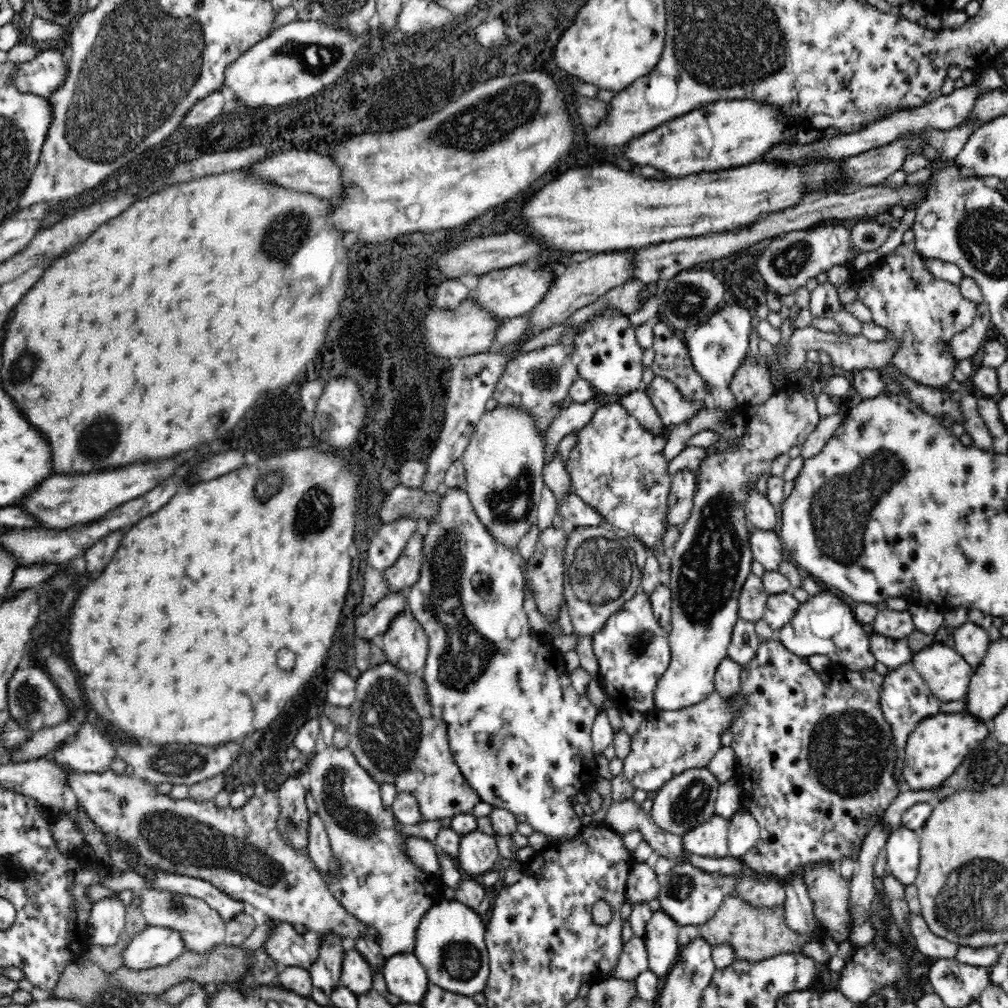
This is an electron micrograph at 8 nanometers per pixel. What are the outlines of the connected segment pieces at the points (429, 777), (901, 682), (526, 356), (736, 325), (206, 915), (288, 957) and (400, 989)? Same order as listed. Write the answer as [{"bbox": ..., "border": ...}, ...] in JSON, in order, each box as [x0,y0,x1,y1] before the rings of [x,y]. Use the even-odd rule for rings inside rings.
[{"bbox":[346,656,481,820],"border":[[[384,656],[384,660],[376,666],[371,666],[367,673],[361,673],[361,675],[356,680],[355,688],[356,698],[354,702],[350,704],[349,708],[351,710],[351,719],[346,726],[347,731],[350,734],[348,747],[354,753],[355,758],[358,759],[362,768],[366,773],[370,773],[372,779],[377,780],[380,784],[384,782],[392,782],[394,786],[399,791],[411,792],[416,799],[418,799],[418,804],[420,807],[421,820],[441,820],[443,818],[452,818],[457,814],[468,814],[471,810],[478,804],[481,800],[478,793],[466,782],[466,777],[462,775],[462,771],[456,761],[454,760],[450,745],[449,745],[449,734],[446,721],[442,720],[439,716],[433,714],[433,708],[431,707],[429,696],[427,695],[427,686],[423,677],[414,674],[413,672],[404,672],[400,670],[397,666],[394,666],[388,659]]]},{"bbox":[880,663,940,786],"border":[[[910,663],[903,664],[897,669],[892,669],[883,677],[883,687],[880,695],[880,706],[884,713],[885,721],[890,725],[894,747],[896,747],[896,762],[893,776],[900,781],[902,786],[902,768],[904,764],[905,746],[907,738],[914,732],[919,722],[925,718],[936,716],[939,713],[940,701],[932,694],[926,681],[919,675],[919,672]]]},{"bbox":[492,343,578,434],"border":[[[554,343],[551,347],[539,348],[514,356],[504,366],[492,399],[498,405],[511,404],[512,406],[523,406],[529,410],[542,434],[550,426],[550,422],[556,418],[567,402],[568,386],[578,379],[576,361],[572,359],[572,347],[569,343]]]},{"bbox":[685,306,755,411],"border":[[[721,306],[716,313],[704,320],[701,325],[685,335],[685,342],[692,359],[695,371],[707,382],[711,392],[709,406],[730,411],[736,407],[732,391],[728,389],[728,382],[732,380],[736,368],[748,354],[750,330],[755,322],[755,316],[750,315],[742,306]]]},{"bbox":[141,889,225,952],"border":[[[156,889],[144,890],[141,913],[147,925],[173,928],[180,932],[188,951],[208,952],[214,946],[225,942],[225,920],[217,910],[201,898],[168,891],[156,891]]]},{"bbox":[262,919,318,969],"border":[[[272,919],[268,938],[264,940],[262,949],[274,963],[282,966],[302,966],[308,969],[316,962],[318,944],[304,944],[302,935],[294,929],[294,924]]]},{"bbox":[382,952,430,1004],"border":[[[413,952],[386,958],[382,974],[390,994],[402,1003],[420,1004],[428,991],[430,983],[426,970]]]}]

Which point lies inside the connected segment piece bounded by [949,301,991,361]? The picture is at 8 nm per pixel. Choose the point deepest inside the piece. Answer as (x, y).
(963, 345)

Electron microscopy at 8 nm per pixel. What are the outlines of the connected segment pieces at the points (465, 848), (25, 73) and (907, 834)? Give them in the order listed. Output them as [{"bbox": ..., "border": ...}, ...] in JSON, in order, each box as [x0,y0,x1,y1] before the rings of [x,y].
[{"bbox":[457,829,499,879],"border":[[[478,829],[460,835],[457,861],[460,868],[476,879],[496,868],[499,856],[495,835],[480,832]]]},{"bbox":[11,50,67,97],"border":[[[46,50],[30,62],[16,63],[16,71],[11,77],[11,84],[22,93],[34,93],[41,97],[48,97],[54,93],[63,83],[67,76],[64,56],[58,50]]]},{"bbox":[885,826,920,886],"border":[[[900,826],[889,834],[885,847],[891,873],[905,886],[915,884],[920,858],[918,832]]]}]

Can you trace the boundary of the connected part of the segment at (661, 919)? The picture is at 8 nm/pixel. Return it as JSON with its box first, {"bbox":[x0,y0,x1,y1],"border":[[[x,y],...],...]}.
{"bbox":[643,908,682,977],"border":[[[661,908],[652,912],[643,935],[651,972],[663,977],[674,967],[682,947],[678,940],[680,929]]]}

